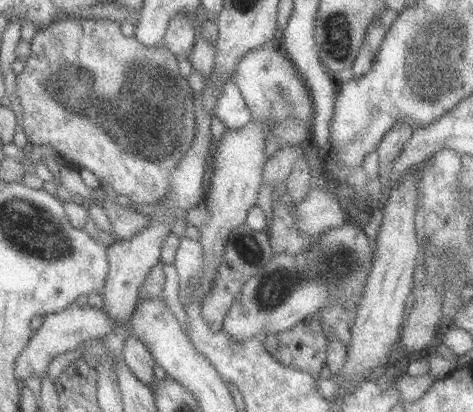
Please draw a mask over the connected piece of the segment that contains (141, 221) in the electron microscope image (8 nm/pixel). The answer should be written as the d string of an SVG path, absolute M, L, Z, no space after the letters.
M111 197L102 199L99 206L103 214L107 216L107 223L111 226L111 234L115 235L116 239L128 240L135 233L143 231L149 223L149 215L145 216L139 213L137 209L123 208L119 204L115 204Z

